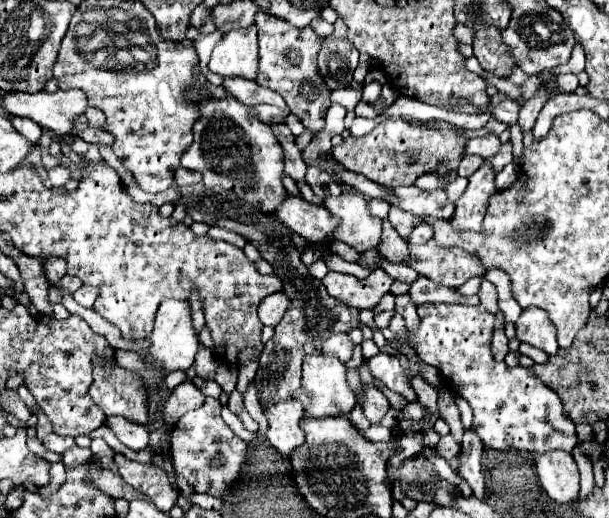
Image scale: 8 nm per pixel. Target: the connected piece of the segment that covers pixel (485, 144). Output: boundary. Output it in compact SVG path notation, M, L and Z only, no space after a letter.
M487 134L487 136L481 136L481 138L473 138L467 142L465 146L465 154L479 154L483 158L491 158L499 152L499 136L497 134Z

